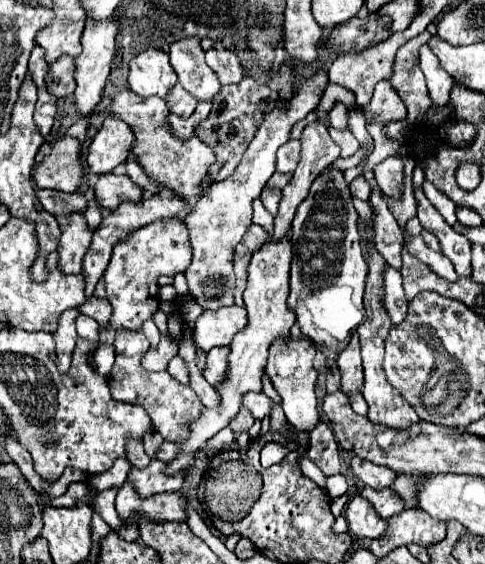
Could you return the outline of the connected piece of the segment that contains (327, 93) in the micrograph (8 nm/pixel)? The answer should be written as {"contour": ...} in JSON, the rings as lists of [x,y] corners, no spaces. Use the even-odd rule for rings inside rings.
{"contour":[[[329,82],[324,90],[318,107],[316,107],[319,117],[318,120],[322,121],[322,123],[328,123],[327,114],[332,109],[335,102],[338,101],[343,102],[348,108],[352,103],[355,103],[355,96],[345,87]]]}

